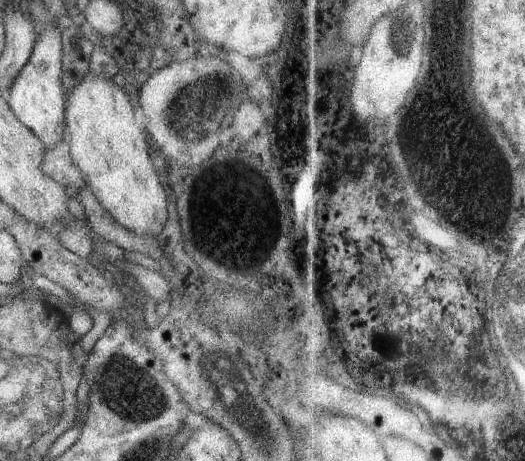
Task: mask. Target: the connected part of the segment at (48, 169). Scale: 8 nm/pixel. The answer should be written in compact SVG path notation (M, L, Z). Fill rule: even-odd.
M63 140L55 148L46 148L41 160L41 172L49 178L63 184L74 186L77 190L87 189L81 170L73 164L67 140Z

